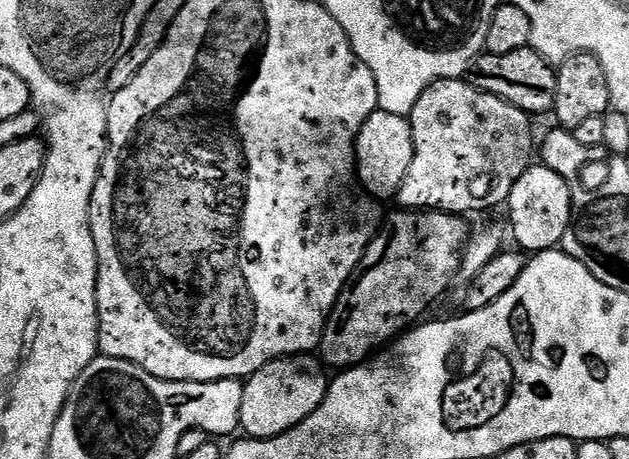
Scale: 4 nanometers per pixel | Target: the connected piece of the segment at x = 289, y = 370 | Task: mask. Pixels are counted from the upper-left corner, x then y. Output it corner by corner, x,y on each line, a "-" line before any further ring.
299,354
274,360
243,383
244,402
240,402
240,428
249,439
271,440
282,436
304,422
304,418
308,418
318,409
320,402
324,402
328,387
327,369
321,359
314,358
310,354

